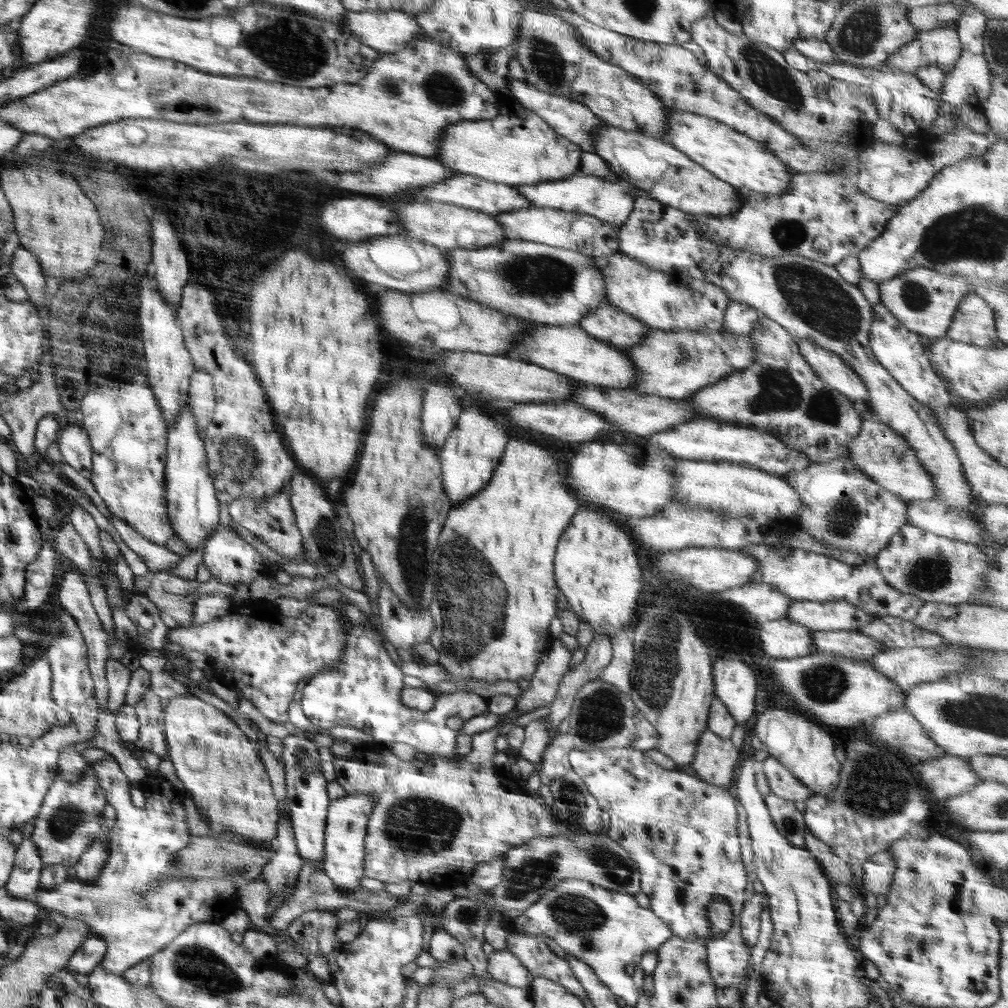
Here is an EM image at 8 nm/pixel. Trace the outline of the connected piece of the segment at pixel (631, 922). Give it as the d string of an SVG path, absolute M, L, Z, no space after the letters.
M566 879L554 885L554 888L542 894L540 898L530 908L526 908L522 915L515 920L514 931L522 931L542 939L546 942L551 937L558 946L564 948L565 952L570 952L574 957L584 961L594 973L611 990L616 998L622 999L624 1004L635 1007L642 995L642 990L636 988L633 976L626 973L626 966L630 963L638 964L642 955L650 951L657 950L670 937L672 931L670 927L650 909L638 905L636 899L626 892L612 891L603 886L595 885L593 882Z

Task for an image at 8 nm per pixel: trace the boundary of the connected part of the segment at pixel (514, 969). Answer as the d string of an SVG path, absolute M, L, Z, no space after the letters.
M495 949L488 958L487 967L492 978L502 983L528 989L533 981L534 975L508 949Z

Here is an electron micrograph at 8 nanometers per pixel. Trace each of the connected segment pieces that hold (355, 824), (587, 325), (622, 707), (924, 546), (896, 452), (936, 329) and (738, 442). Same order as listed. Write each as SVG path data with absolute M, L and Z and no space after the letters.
M352 794L329 800L324 829L323 869L342 893L360 889L360 879L364 877L366 826L376 802L378 800L373 794Z
M601 305L594 313L578 322L591 337L623 350L636 346L653 328L644 321L610 305Z
M600 679L590 681L582 686L572 703L571 714L567 718L568 732L555 734L546 748L542 761L538 765L545 781L564 777L568 770L569 753L572 750L609 750L610 748L632 748L646 751L654 749L659 742L657 731L636 708L629 693Z
M904 525L874 560L888 585L900 596L912 595L924 602L958 604L978 600L990 561L979 545L938 536L914 525Z
M868 409L868 412L864 415L858 436L854 440L850 440L848 457L845 460L862 469L878 485L898 495L902 500L925 501L936 499L936 483L934 483L932 475L920 463L916 451L908 445L901 434L896 433L885 422L880 421L872 410Z
M919 267L879 283L880 304L890 310L890 313L910 331L942 338L946 337L948 326L954 320L959 305L968 294L975 293L975 287L974 283L962 276L947 276L930 268Z
M692 418L690 422L672 426L666 432L654 432L646 440L652 445L658 443L666 453L678 459L694 461L726 461L729 463L744 464L747 467L756 467L764 472L784 475L796 470L804 470L813 462L796 450L792 450L786 443L780 441L776 435L764 429L756 429L742 425L733 425L710 418Z

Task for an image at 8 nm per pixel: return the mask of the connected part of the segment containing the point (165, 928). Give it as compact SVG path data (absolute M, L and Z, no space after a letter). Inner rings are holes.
M108 756L90 767L96 772L106 800L116 810L104 870L92 883L82 882L71 874L52 889L36 890L32 900L44 910L56 910L63 918L80 920L90 926L89 936L104 940L108 947L100 963L106 972L121 975L168 946L188 926L217 923L237 911L240 883L230 877L197 879L170 875L177 868L178 852L190 842L182 796L183 793L189 796L185 790L178 791L170 782L162 782L158 794L146 793L145 805L138 808L129 800L127 777L116 759ZM160 876L166 876L166 881L158 883Z

